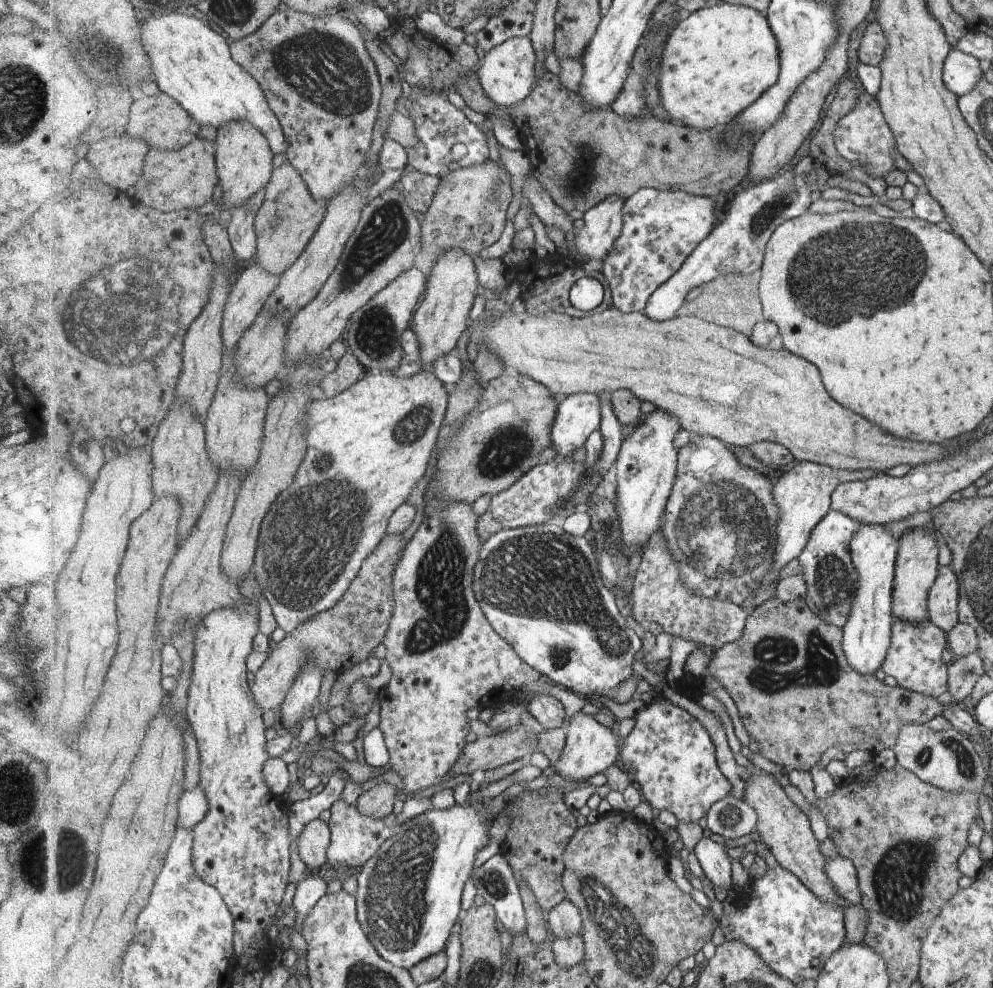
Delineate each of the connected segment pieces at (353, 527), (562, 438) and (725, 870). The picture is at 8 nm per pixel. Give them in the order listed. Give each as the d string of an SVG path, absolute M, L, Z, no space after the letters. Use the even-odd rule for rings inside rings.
M422 371L413 378L399 378L393 374L367 373L365 377L349 390L335 396L335 398L325 398L325 400L315 400L307 412L307 455L303 458L295 481L289 488L279 496L279 499L271 506L271 511L267 514L266 520L261 524L259 538L257 538L257 550L255 550L255 562L253 562L252 573L261 588L261 593L267 600L271 612L274 615L277 625L286 633L293 634L296 628L305 624L315 616L334 608L346 595L347 590L354 583L355 578L362 571L363 564L370 558L371 554L382 543L387 533L387 526L390 524L391 516L407 502L407 498L413 494L417 484L427 472L427 462L431 462L435 454L435 442L438 442L437 435L447 414L450 396L447 395L445 384L434 374L434 372Z
M581 392L561 398L556 416L551 446L558 456L572 457L587 440L600 429L603 420L602 397L596 393Z
M711 836L703 838L695 848L704 875L713 885L720 888L734 889L731 880L731 860L721 839Z

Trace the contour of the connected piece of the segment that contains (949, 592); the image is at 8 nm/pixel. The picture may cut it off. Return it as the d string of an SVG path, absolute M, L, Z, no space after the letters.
M940 566L938 579L934 580L927 595L928 621L943 632L957 625L957 578L950 566Z

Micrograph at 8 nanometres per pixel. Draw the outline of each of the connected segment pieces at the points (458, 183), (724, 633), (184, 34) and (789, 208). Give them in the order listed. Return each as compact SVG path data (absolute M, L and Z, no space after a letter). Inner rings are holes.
M489 160L483 166L461 168L441 178L439 189L431 208L422 221L423 252L431 252L437 258L454 248L461 248L475 258L481 250L501 240L507 224L507 208L513 200L511 176L497 162Z
M660 529L651 536L651 540L645 544L633 588L632 618L637 623L645 626L656 622L662 626L664 632L673 637L682 637L685 641L713 643L715 649L720 649L735 640L739 641L749 617L749 609L727 600L701 596L699 592L687 588L687 584L683 584L675 556L671 554L671 548L667 548L667 538L663 530Z
M181 12L149 16L143 20L143 46L158 88L181 104L199 124L220 129L231 122L249 120L269 140L275 155L287 155L290 146L286 133L262 86L234 60L229 42L205 20Z
M790 167L776 178L744 184L738 188L730 197L725 220L716 226L714 232L703 240L698 248L695 248L681 270L651 296L644 314L653 320L670 320L685 304L689 292L699 287L699 284L711 282L716 276L747 275L761 270L771 236L790 219L804 216L813 204L811 192L814 189L807 186L807 176L809 173L795 175L793 167Z

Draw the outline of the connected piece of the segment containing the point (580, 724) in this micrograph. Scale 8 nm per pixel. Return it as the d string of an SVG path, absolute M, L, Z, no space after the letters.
M581 712L570 720L565 729L567 731L566 748L562 759L551 767L550 772L558 773L567 781L589 781L589 778L593 778L599 773L604 774L611 766L620 763L625 740L615 734L613 730L605 728L603 724L599 724L593 716L587 716L587 714Z

